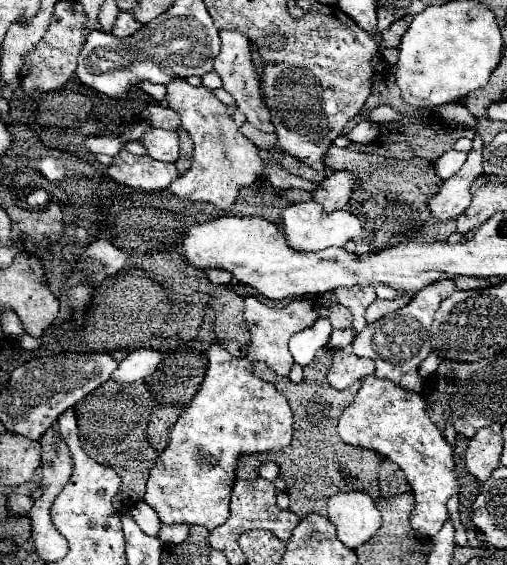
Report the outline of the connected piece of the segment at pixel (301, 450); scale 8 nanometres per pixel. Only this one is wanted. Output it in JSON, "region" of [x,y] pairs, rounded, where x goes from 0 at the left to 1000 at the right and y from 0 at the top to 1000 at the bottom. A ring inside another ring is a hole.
{"region":[[[649,614],[633,618],[621,635],[602,650],[602,664],[594,678],[574,678],[566,667],[546,667],[525,644],[501,641],[499,660],[531,678],[542,681],[550,696],[558,696],[574,717],[578,727],[578,781],[558,798],[542,802],[519,802],[519,812],[511,805],[483,805],[471,812],[467,823],[467,848],[499,851],[511,844],[511,827],[527,816],[542,816],[550,823],[550,844],[562,848],[570,883],[574,883],[574,904],[606,912],[606,908],[629,908],[645,915],[645,883],[657,880],[669,869],[716,869],[736,880],[736,887],[748,883],[748,858],[744,858],[744,830],[755,816],[755,805],[744,798],[712,795],[688,784],[673,784],[661,756],[677,731],[677,724],[696,710],[708,678],[688,681],[677,692],[665,692],[645,681],[641,660],[653,650],[657,625]]]}

